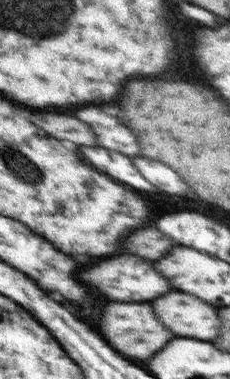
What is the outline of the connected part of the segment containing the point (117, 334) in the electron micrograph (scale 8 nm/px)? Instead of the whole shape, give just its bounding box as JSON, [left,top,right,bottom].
[102,303,176,359]

